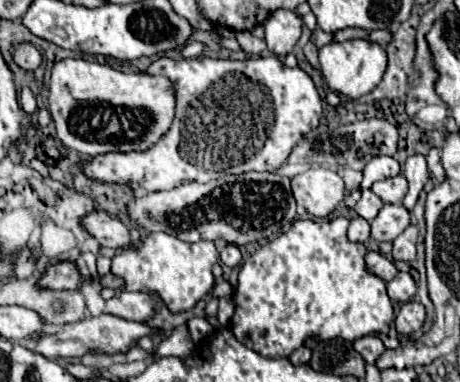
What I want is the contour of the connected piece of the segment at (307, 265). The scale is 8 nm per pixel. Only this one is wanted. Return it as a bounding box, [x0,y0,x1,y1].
[230,216,394,358]

